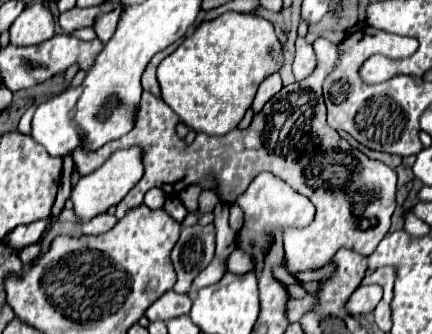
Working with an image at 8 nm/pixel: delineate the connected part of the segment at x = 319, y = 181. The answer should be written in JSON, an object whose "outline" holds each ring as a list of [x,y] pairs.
{"outline":[[[317,38],[313,42],[315,54],[317,54],[317,66],[315,70],[301,82],[293,82],[289,86],[283,86],[281,92],[277,92],[265,106],[261,112],[257,112],[253,116],[253,122],[247,130],[257,130],[261,132],[261,140],[263,146],[257,150],[247,150],[243,146],[243,134],[247,130],[235,128],[225,136],[207,136],[203,132],[197,132],[195,142],[191,146],[185,146],[183,140],[175,134],[175,124],[179,122],[175,112],[159,98],[153,98],[153,94],[143,92],[141,102],[137,106],[135,112],[135,126],[129,134],[121,136],[119,140],[107,142],[105,146],[97,148],[97,150],[85,150],[85,148],[77,148],[73,154],[73,160],[81,172],[81,176],[85,176],[87,172],[97,170],[97,166],[101,166],[115,150],[123,150],[129,146],[139,146],[143,150],[143,166],[145,166],[145,174],[143,178],[131,188],[131,192],[121,200],[121,204],[117,204],[117,212],[115,216],[121,218],[129,208],[135,208],[143,202],[143,196],[149,188],[161,188],[163,184],[177,184],[177,182],[185,182],[185,186],[189,184],[199,184],[199,186],[207,186],[207,174],[213,174],[219,180],[219,188],[221,194],[225,198],[227,204],[235,202],[235,198],[247,190],[249,182],[259,174],[259,172],[273,172],[275,176],[283,178],[295,192],[307,196],[315,208],[315,220],[313,224],[301,228],[301,230],[285,230],[285,260],[287,260],[287,270],[291,274],[295,272],[307,272],[307,270],[317,270],[321,266],[325,266],[341,248],[349,248],[355,250],[363,256],[369,256],[377,244],[385,238],[385,234],[391,228],[391,214],[395,210],[395,184],[397,184],[397,174],[393,168],[389,168],[387,164],[379,162],[379,160],[371,160],[367,158],[363,152],[359,152],[357,148],[349,146],[347,140],[343,140],[325,120],[325,102],[323,102],[323,82],[325,78],[331,74],[331,70],[337,64],[339,58],[339,45],[325,40],[325,38]]]}

